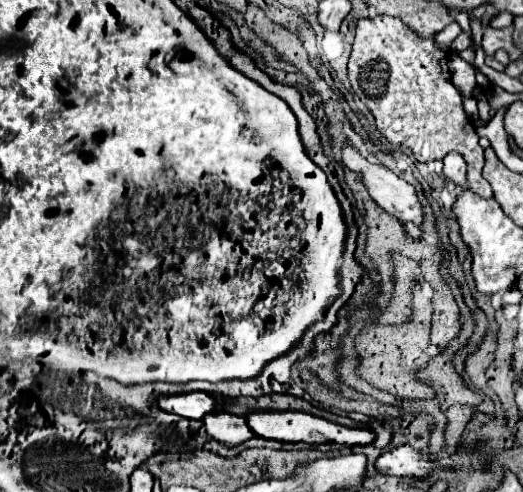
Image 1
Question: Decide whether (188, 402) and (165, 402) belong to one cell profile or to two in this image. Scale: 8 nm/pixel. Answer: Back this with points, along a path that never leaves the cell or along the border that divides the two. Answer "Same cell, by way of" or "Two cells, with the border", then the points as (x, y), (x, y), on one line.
Same cell, by way of (169, 403)

